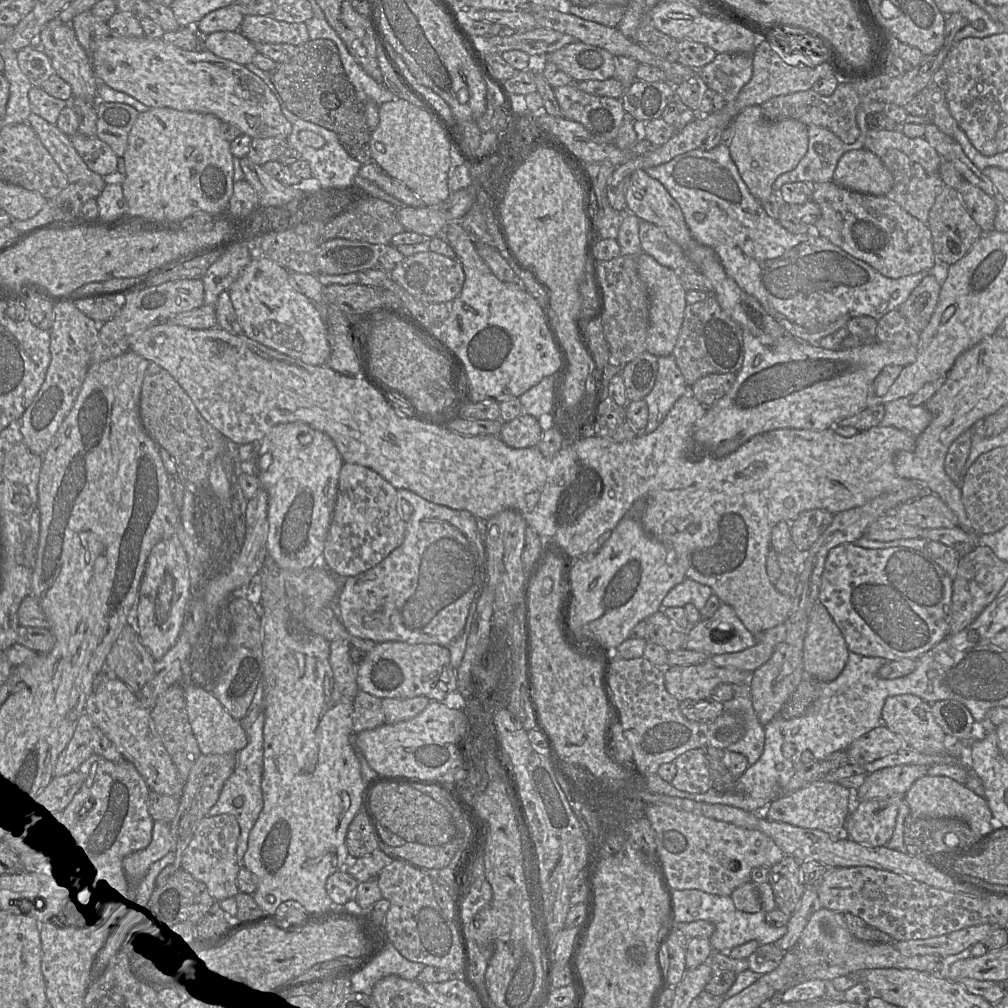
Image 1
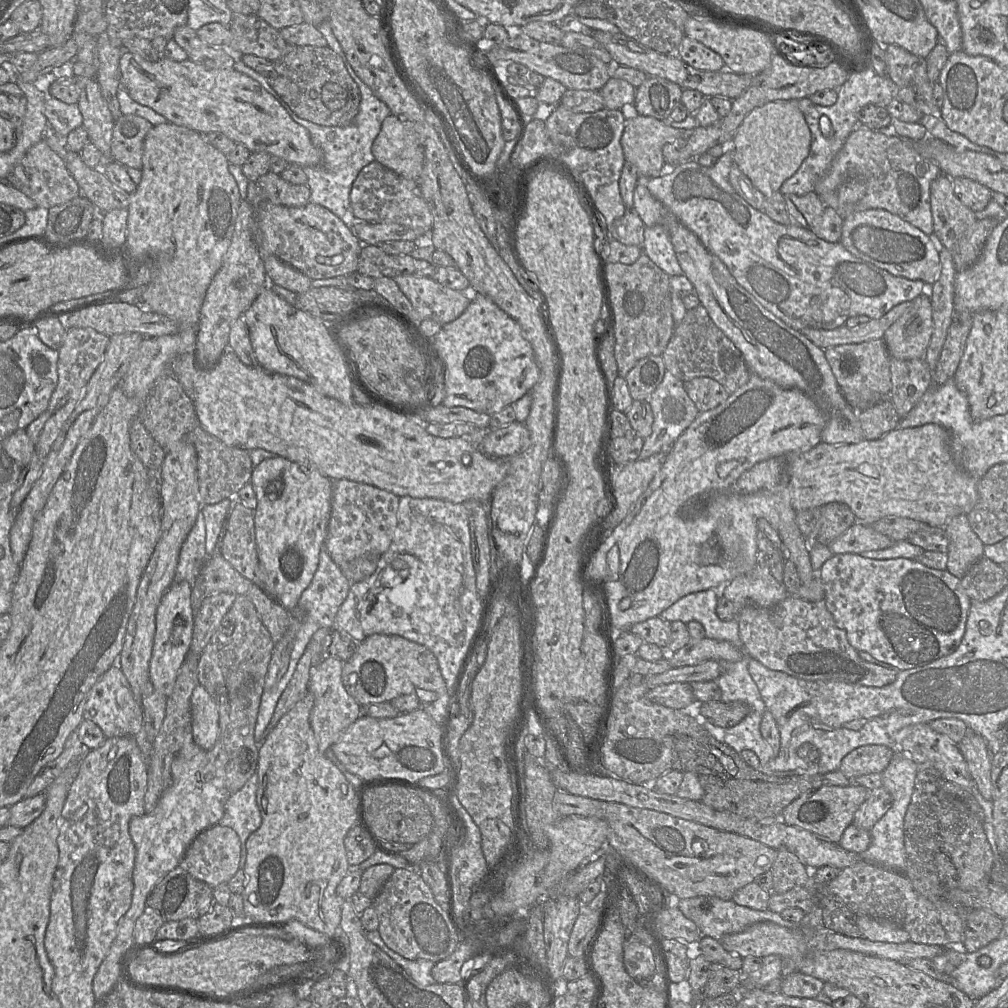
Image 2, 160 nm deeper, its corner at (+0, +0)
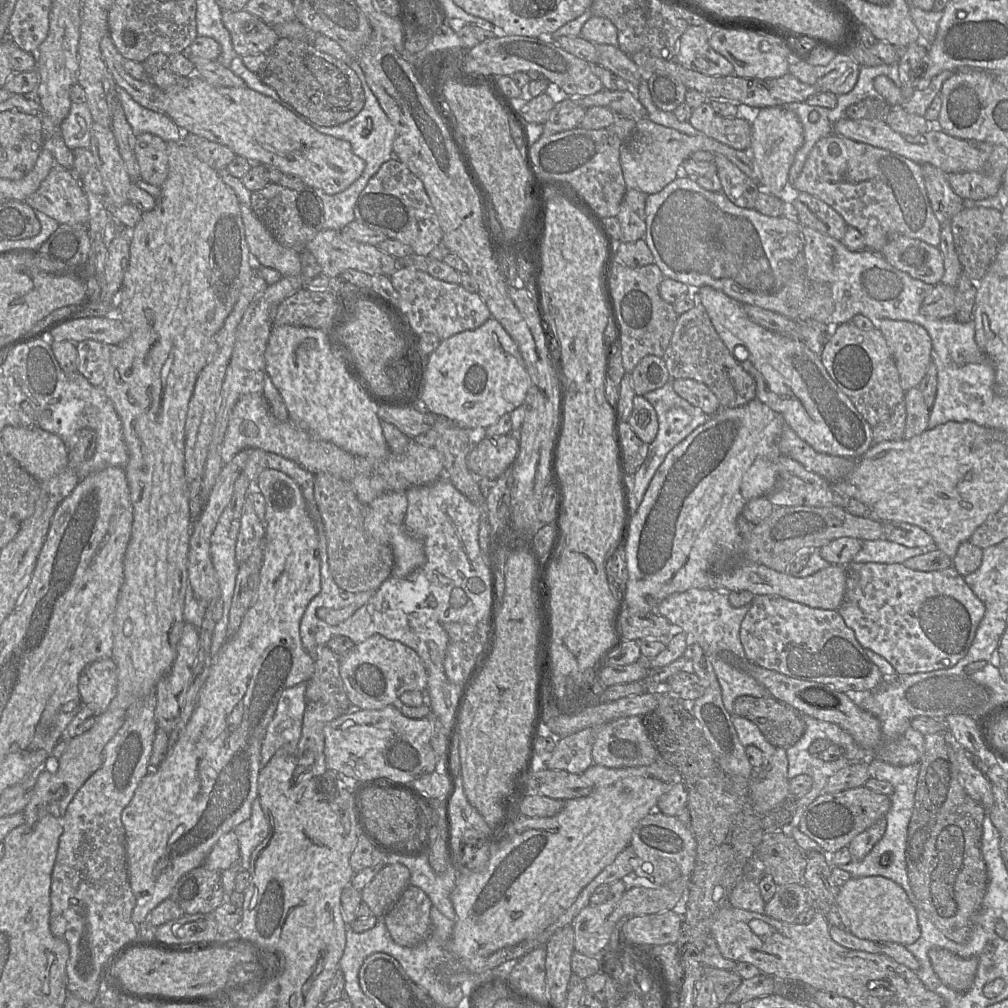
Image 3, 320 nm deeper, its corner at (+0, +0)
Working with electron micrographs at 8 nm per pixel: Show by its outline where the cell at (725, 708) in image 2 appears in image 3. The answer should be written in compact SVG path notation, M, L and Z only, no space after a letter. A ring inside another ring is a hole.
M739 696L734 701L732 714L757 725L766 740L776 748L793 746L805 732L801 715L771 696Z

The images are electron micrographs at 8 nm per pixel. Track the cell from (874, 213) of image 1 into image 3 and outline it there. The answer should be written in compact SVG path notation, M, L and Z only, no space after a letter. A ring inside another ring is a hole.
M892 234L881 255L890 265L912 278L933 286L941 283L944 261L938 247L904 235Z

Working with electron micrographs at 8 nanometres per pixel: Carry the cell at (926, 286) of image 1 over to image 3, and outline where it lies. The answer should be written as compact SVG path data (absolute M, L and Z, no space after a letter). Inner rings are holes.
M881 319L876 321L897 367L900 385L906 392L918 387L932 361L932 340L921 325Z

